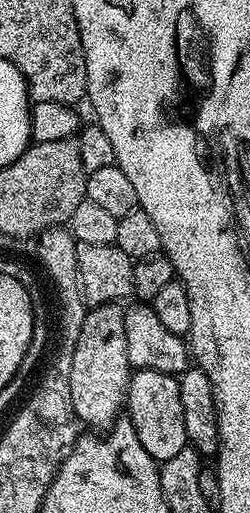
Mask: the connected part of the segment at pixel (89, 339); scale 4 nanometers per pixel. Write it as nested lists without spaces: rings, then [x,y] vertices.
[[[118,302],[90,307],[81,324],[81,332],[70,347],[69,396],[73,396],[76,419],[91,432],[112,430],[125,410],[127,385],[131,383],[133,368],[129,364],[123,311],[124,307]]]

